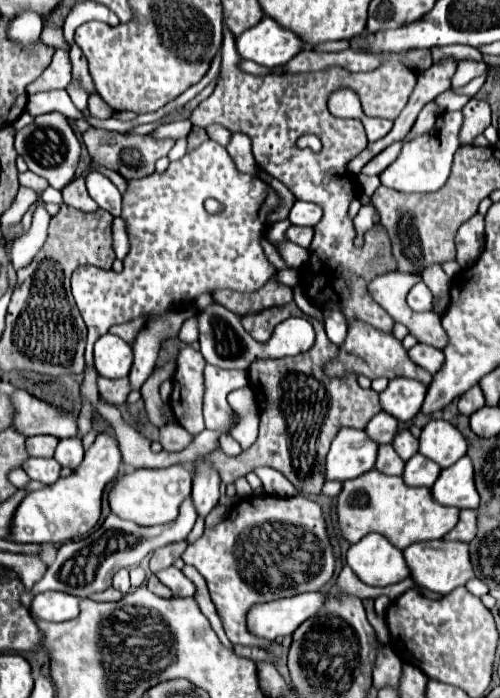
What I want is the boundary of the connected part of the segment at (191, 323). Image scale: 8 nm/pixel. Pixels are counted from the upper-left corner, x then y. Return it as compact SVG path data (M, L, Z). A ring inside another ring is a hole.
M190 317L188 321L184 321L178 339L184 341L184 343L188 343L188 345L198 339L198 327L196 327L196 319L194 319L194 317Z

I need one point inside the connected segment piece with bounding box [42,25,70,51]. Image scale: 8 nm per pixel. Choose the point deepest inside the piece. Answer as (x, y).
(53, 36)

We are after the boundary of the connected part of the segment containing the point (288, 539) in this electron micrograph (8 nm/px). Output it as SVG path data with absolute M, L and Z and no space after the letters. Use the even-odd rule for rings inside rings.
M252 495L238 501L228 517L186 547L184 563L194 565L208 583L212 603L228 639L236 645L268 647L246 629L246 611L254 603L320 591L334 573L334 553L318 503L296 497Z

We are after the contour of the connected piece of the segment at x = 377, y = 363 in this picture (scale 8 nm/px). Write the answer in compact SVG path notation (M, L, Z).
M352 321L350 327L348 327L348 337L346 337L346 343L340 347L340 355L330 361L326 365L326 373L332 375L332 377L340 377L344 373L358 373L358 375L366 375L370 379L374 377L386 377L386 379L394 379L394 377L410 377L410 379L416 379L416 381L422 381L424 385L430 385L432 381L432 375L426 373L426 369L414 365L406 351L402 349L402 343L394 337L394 335L388 335L388 333L382 333L362 321Z

